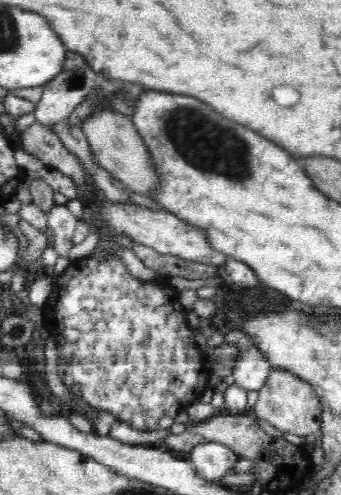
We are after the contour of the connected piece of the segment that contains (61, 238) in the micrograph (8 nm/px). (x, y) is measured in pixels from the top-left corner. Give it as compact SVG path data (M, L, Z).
M66 205L52 206L47 213L48 227L54 231L54 248L60 256L67 256L75 246L73 237L79 224L78 218L68 210Z

